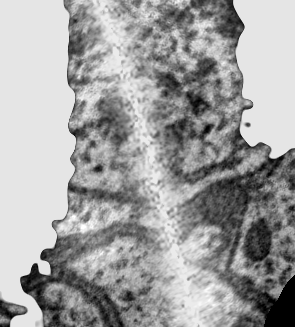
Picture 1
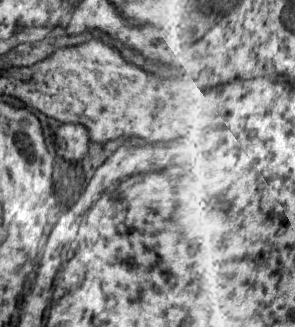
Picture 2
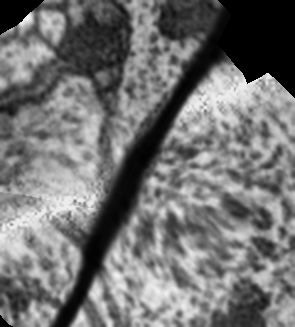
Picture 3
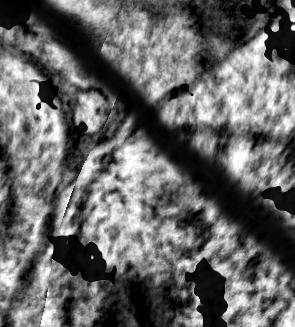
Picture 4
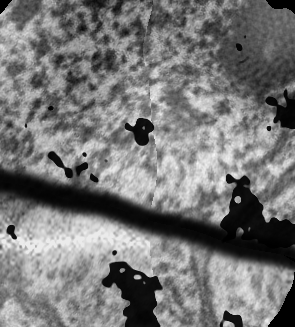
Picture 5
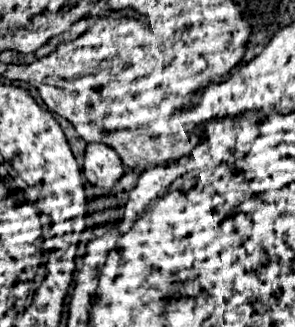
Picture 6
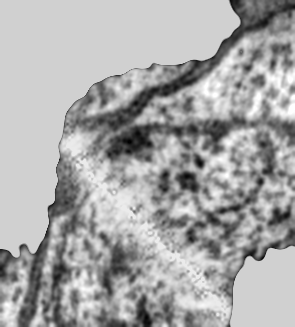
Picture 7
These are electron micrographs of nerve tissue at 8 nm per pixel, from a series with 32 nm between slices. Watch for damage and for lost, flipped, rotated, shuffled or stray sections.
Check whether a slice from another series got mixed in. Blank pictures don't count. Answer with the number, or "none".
none

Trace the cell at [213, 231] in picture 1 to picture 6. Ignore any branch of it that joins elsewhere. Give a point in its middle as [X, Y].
[103, 165]

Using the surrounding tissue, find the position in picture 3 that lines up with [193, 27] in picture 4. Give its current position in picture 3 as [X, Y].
[78, 72]

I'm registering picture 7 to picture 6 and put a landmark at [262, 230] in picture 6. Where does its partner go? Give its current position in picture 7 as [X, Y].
[199, 248]

